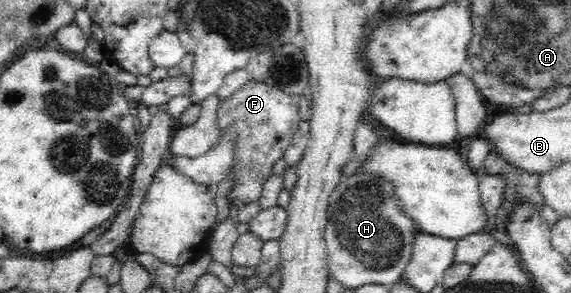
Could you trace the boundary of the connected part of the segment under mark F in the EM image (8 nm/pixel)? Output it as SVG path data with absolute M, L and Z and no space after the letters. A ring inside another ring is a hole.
M249 79L236 92L233 92L228 98L220 100L217 108L217 143L220 144L222 137L227 132L235 132L233 138L233 161L231 165L225 169L225 175L232 175L231 187L229 190L229 208L230 203L234 202L237 205L238 211L247 207L249 203L258 203L262 197L263 185L273 175L274 165L284 157L286 147L289 147L296 129L301 121L297 112L298 98L294 95L289 95L279 89L271 88L263 82Z

